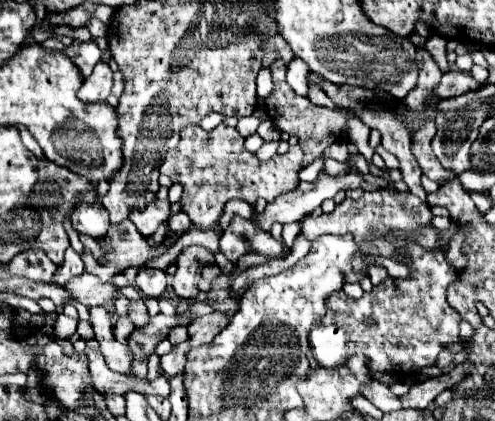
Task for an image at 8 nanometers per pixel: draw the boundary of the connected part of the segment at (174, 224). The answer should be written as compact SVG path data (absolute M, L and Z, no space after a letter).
M182 210L176 212L176 214L172 214L170 220L168 220L168 224L170 224L170 230L172 230L172 232L184 232L184 230L188 230L188 228L192 226L188 214L182 212Z

